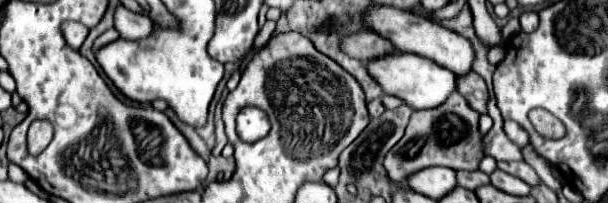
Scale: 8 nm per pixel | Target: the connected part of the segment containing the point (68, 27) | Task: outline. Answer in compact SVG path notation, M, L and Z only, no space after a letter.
M68 20L68 22L62 24L62 36L64 36L64 40L68 42L70 48L78 50L82 46L82 42L86 40L86 36L88 36L88 28L80 22Z

